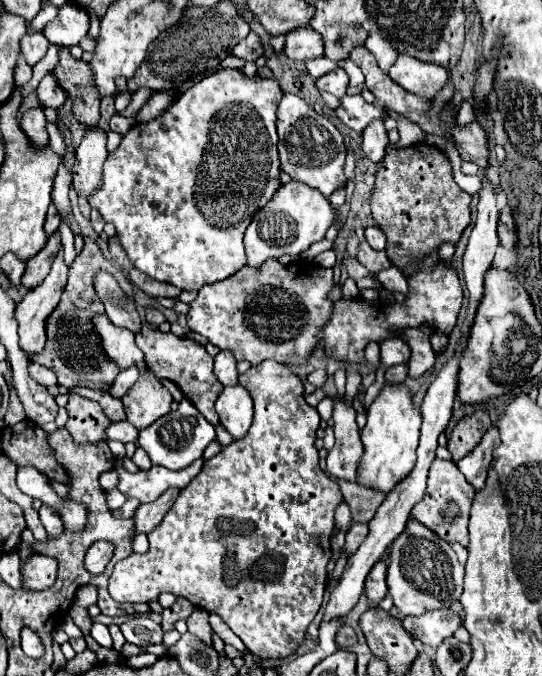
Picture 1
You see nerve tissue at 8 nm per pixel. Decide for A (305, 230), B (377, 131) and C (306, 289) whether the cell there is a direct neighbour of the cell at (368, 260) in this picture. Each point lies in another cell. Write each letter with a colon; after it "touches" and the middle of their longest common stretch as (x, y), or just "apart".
A: apart
B: apart
C: apart

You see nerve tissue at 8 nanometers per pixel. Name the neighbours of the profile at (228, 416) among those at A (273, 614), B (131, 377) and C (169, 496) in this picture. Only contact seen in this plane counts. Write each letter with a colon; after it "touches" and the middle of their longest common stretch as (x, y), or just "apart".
A: touches (252, 407)
B: apart
C: apart

